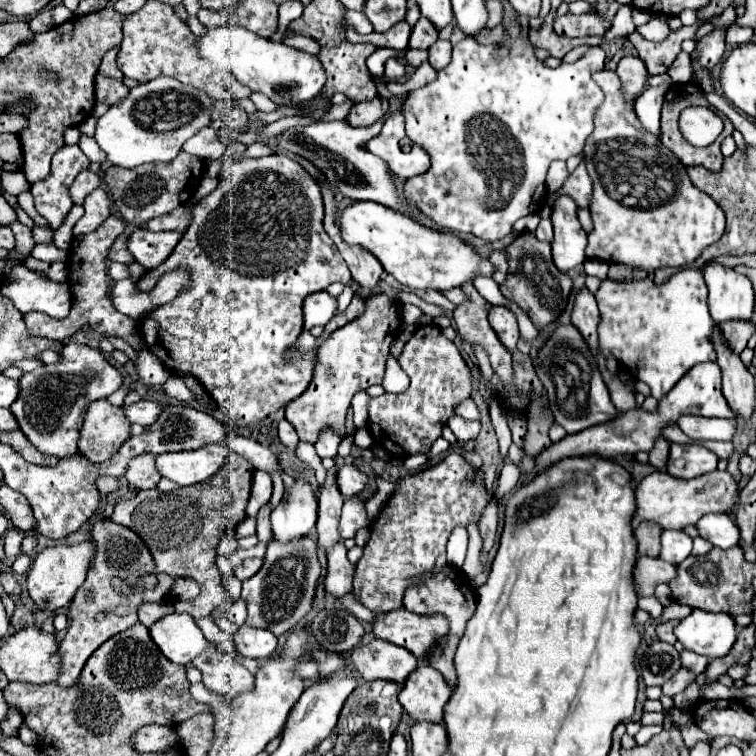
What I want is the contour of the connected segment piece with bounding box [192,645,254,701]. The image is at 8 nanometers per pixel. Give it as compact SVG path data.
M216 645L208 647L192 663L202 671L202 683L226 701L232 701L254 687L254 675L244 665L234 663L230 657L220 653Z

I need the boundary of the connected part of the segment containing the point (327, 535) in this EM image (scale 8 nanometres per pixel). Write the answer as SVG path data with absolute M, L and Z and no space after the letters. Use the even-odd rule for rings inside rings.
M334 465L328 471L326 487L318 495L316 535L318 535L318 545L322 547L322 551L328 551L330 547L334 547L340 541L338 517L340 517L340 511L342 511L344 497L336 487L336 469L338 469L338 465Z

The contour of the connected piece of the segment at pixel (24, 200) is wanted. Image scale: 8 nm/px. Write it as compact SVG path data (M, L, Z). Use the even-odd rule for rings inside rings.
M26 189L26 191L22 191L22 193L18 195L18 205L20 205L30 217L36 217L36 215L38 215L38 211L34 209L34 203L32 203L32 193L30 193L30 189Z

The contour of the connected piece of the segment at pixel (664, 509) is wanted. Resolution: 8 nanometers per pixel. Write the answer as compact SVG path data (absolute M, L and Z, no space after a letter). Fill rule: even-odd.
M654 471L640 481L636 487L636 515L634 525L640 521L656 521L662 529L684 529L686 525L696 525L700 517L708 511L730 511L736 507L738 483L728 471L710 471L704 483L704 475L696 479L680 479L672 477L664 471Z

